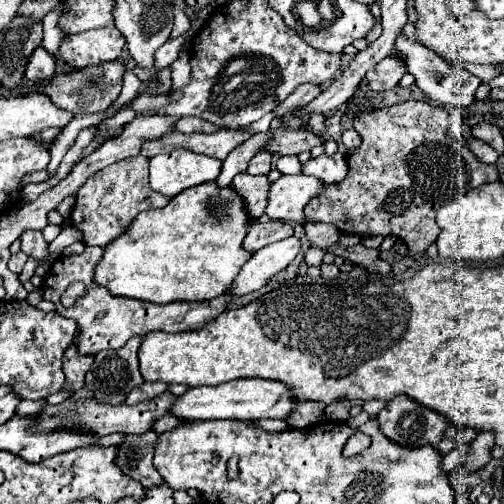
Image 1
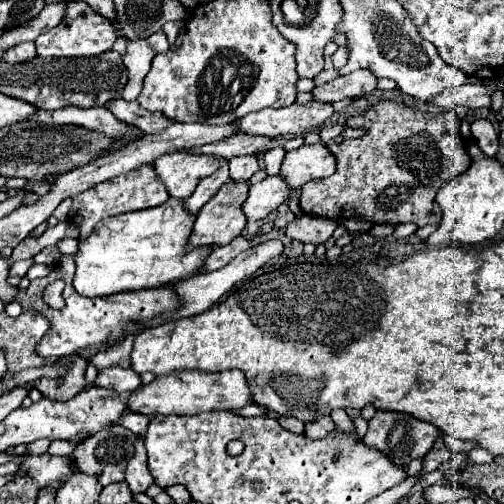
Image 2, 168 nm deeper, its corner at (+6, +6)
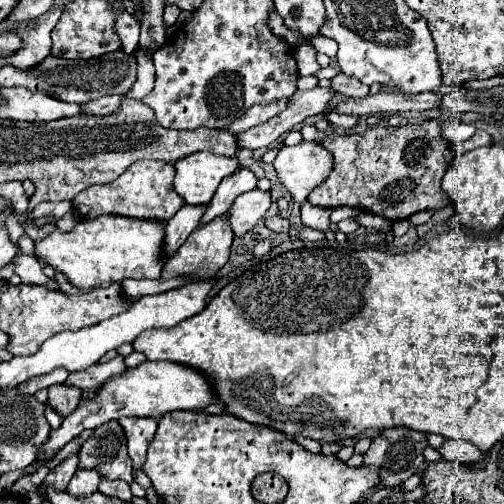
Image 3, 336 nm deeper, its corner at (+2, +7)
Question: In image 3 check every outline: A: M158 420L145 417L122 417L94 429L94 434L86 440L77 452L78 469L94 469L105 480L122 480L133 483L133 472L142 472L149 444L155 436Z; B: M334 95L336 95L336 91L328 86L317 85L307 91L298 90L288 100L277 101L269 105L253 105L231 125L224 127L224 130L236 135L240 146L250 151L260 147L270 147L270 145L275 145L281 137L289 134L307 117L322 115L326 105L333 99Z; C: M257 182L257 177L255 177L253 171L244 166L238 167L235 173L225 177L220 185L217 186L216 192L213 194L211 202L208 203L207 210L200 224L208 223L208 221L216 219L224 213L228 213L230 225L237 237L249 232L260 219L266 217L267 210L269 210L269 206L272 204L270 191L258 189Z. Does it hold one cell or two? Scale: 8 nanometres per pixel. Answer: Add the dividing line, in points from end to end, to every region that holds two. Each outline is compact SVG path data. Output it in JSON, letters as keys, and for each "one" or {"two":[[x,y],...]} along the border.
{"A":{"two":[[118,420],[126,437],[126,447],[133,471]]},"B":{"two":[[288,100],[285,107],[276,115],[236,135]]},"C":{"two":[[256,188],[243,192],[230,205],[228,212]]}}

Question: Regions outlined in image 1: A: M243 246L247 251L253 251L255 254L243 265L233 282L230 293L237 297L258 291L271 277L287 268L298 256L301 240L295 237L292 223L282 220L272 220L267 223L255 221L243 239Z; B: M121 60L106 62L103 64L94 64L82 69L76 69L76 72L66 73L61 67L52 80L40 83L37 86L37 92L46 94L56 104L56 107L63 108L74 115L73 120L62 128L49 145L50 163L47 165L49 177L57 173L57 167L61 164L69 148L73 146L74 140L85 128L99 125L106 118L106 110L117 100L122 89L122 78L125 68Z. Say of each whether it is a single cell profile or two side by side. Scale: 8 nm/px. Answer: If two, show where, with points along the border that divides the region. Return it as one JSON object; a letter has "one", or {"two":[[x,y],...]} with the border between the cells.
{"A":{"two":[[293,235],[260,247],[255,252]]},"B":{"two":[[104,113],[79,113],[74,115]]}}

